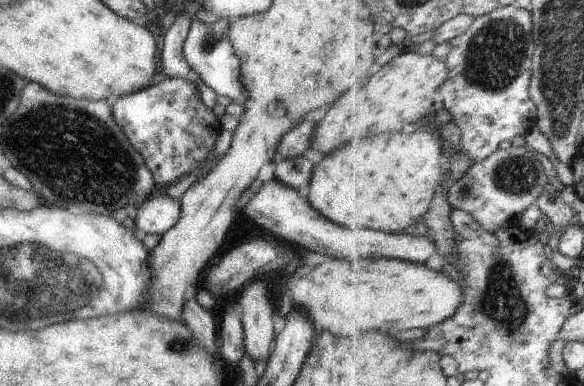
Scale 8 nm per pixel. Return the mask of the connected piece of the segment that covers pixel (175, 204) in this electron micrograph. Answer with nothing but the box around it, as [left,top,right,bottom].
[133,195,180,234]

